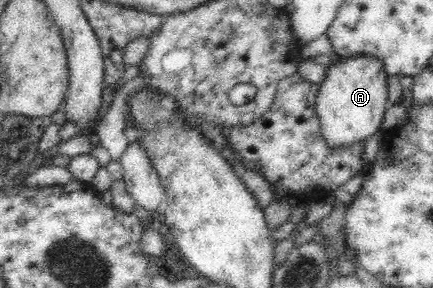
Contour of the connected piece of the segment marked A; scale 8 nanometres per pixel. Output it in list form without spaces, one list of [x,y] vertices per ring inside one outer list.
[[[354,56],[340,59],[325,71],[324,81],[320,83],[317,93],[315,110],[319,117],[322,138],[328,147],[347,148],[354,144],[364,144],[366,139],[381,131],[385,111],[390,105],[388,102],[387,73],[376,58],[370,56]]]

